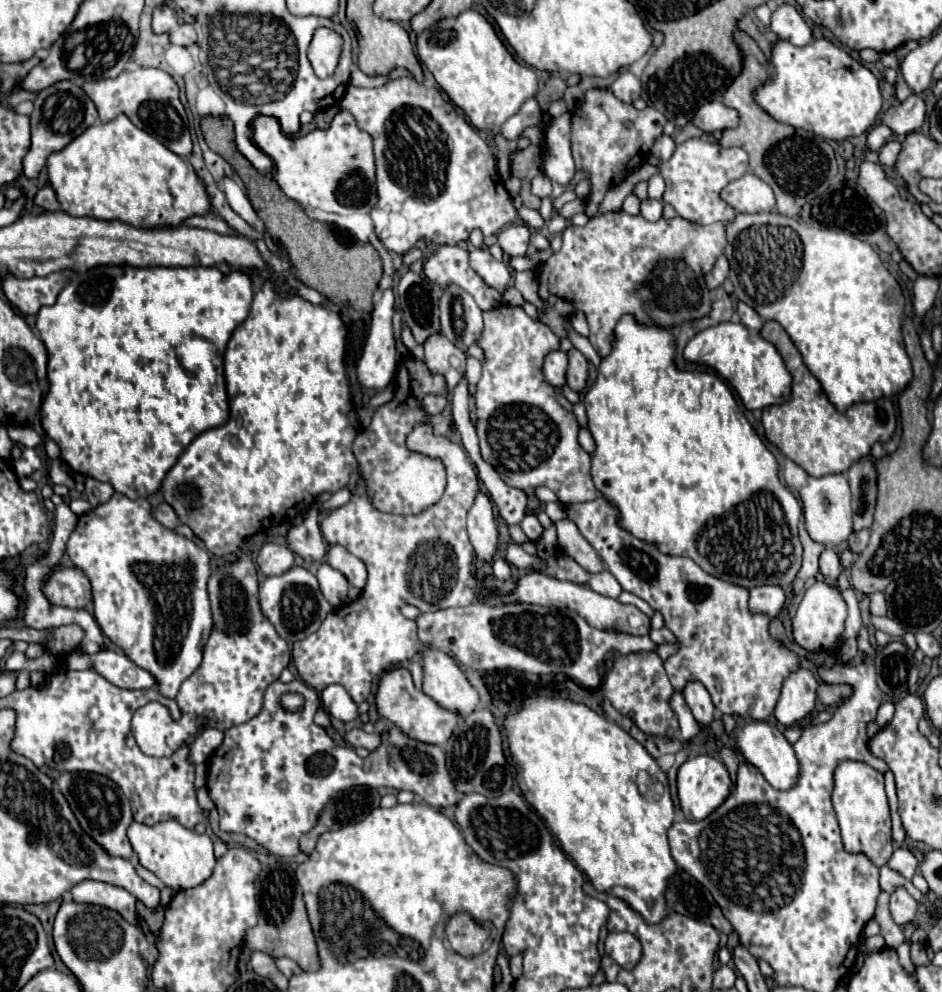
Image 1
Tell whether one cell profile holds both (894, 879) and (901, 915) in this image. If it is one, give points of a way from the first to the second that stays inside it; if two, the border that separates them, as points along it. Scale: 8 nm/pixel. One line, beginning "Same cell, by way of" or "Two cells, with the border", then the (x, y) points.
Two cells, with the border (891, 895), (898, 888), (902, 887), (905, 888), (911, 895), (913, 895), (913, 897), (915, 897), (917, 901), (920, 902)

